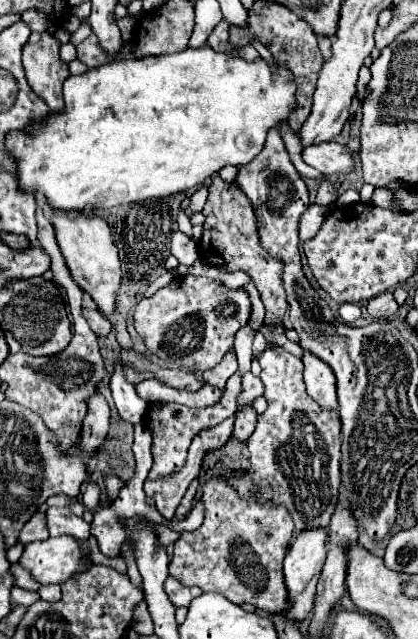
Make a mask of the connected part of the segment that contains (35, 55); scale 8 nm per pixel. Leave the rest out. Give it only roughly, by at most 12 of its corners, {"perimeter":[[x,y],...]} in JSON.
{"perimeter":[[33,33],[23,67],[51,113],[63,111],[71,75],[53,33]]}

